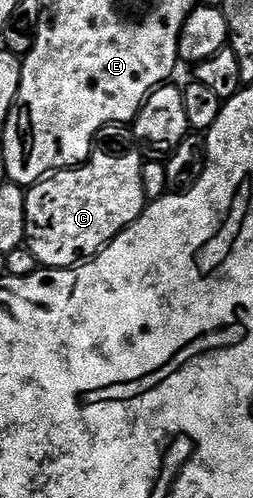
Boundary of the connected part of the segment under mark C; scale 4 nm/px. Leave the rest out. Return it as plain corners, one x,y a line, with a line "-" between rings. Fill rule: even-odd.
131,147
125,152
93,151
86,163
54,172
27,189
24,239
37,265
75,268
97,256
142,215
146,207
142,186
145,157
139,147

